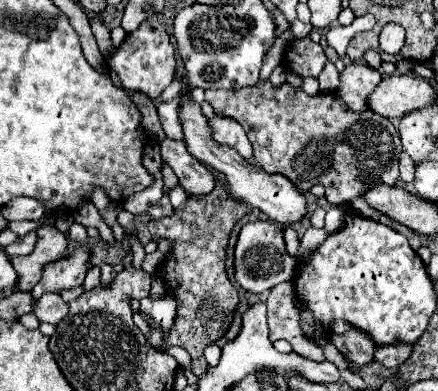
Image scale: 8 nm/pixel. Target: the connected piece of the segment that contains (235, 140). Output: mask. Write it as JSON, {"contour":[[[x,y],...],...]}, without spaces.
{"contour":[[[212,117],[208,121],[210,129],[212,129],[212,139],[218,145],[228,145],[232,149],[236,149],[244,159],[252,159],[252,145],[248,143],[248,137],[244,135],[244,129],[228,119],[228,117]]]}

